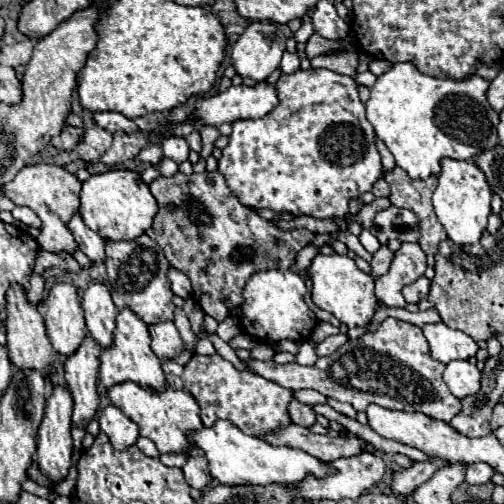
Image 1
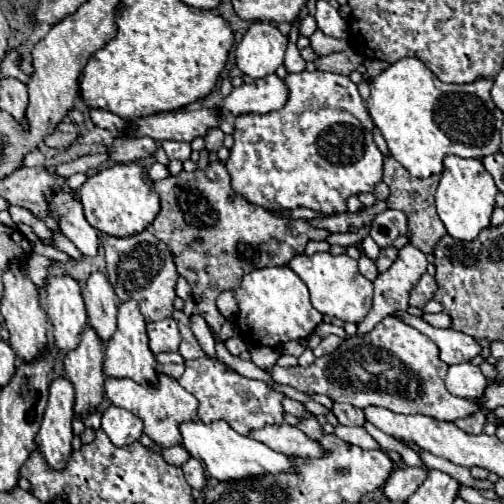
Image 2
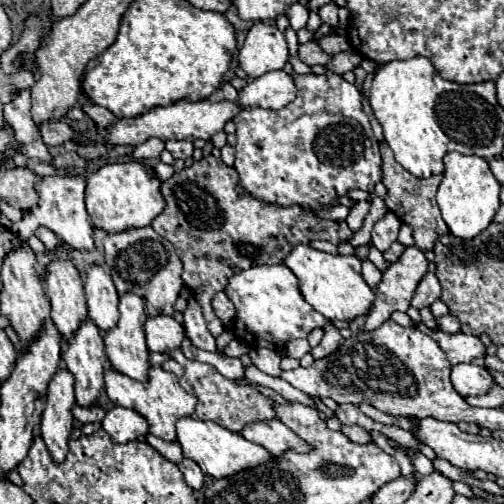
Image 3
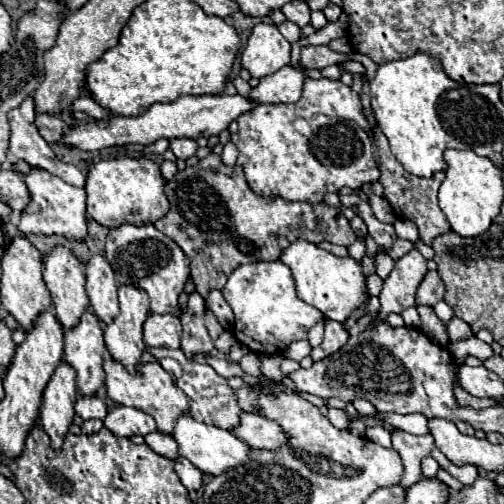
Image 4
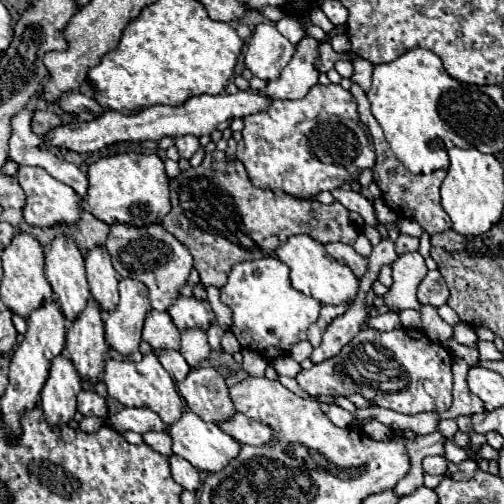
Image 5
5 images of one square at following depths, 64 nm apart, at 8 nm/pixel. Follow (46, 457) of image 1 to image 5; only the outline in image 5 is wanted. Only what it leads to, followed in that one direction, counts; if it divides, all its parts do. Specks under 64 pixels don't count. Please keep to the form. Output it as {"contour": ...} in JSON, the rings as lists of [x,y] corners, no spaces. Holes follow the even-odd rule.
{"contour":[[[58,354],[52,360],[48,380],[42,388],[42,410],[50,424],[66,424],[76,412],[76,396],[82,390],[82,378],[72,360]]]}

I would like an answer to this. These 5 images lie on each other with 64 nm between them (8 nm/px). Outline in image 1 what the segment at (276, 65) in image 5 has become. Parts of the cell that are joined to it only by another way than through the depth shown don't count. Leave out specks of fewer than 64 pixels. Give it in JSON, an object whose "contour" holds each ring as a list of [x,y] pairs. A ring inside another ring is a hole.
{"contour":[[[252,22],[232,48],[232,66],[242,78],[266,80],[282,60],[286,36],[274,22]]]}

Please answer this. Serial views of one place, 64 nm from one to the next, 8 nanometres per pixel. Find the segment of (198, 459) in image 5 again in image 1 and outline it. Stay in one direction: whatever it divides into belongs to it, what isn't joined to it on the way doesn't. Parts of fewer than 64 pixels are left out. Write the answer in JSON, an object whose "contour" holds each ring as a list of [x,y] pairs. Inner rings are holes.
{"contour":[[[218,420],[214,426],[198,428],[186,432],[186,438],[192,446],[198,446],[206,460],[212,478],[216,478],[220,484],[298,484],[304,480],[304,476],[314,474],[314,476],[326,476],[328,466],[314,456],[308,456],[306,452],[294,450],[294,448],[276,448],[270,446],[268,442],[248,436],[240,432],[230,420]]]}

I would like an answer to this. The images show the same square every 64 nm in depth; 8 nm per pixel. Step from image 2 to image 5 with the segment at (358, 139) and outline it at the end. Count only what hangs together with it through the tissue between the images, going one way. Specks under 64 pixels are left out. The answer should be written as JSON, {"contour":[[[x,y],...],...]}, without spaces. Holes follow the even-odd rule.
{"contour":[[[316,84],[308,96],[300,100],[274,100],[268,110],[244,118],[242,140],[238,142],[236,156],[244,162],[250,180],[258,188],[284,190],[296,198],[308,198],[322,190],[334,190],[344,182],[356,180],[362,168],[374,166],[374,150],[358,120],[354,96],[338,84]]]}

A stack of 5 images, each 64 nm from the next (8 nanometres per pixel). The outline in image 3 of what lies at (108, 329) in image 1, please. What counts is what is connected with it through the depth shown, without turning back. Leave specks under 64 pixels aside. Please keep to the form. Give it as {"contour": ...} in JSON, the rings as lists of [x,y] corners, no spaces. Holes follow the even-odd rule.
{"contour":[[[100,264],[88,266],[84,278],[84,292],[88,300],[88,318],[94,320],[96,326],[106,332],[108,328],[112,328],[112,324],[116,324],[120,316],[118,292],[112,282],[110,270]]]}

